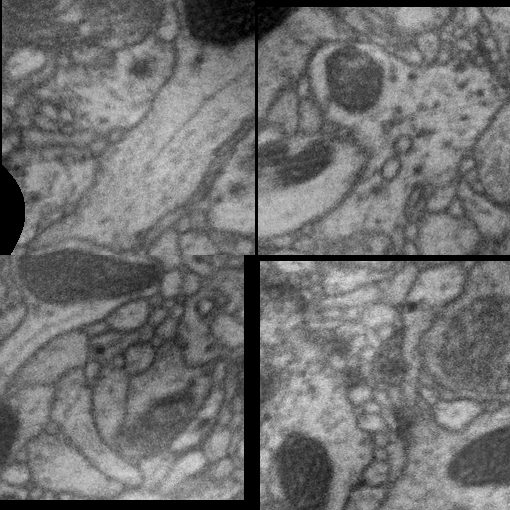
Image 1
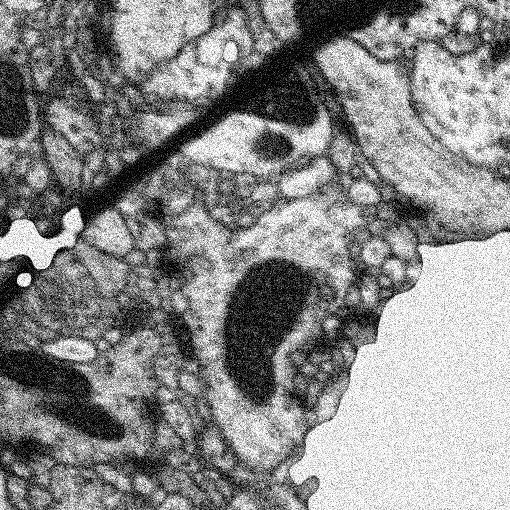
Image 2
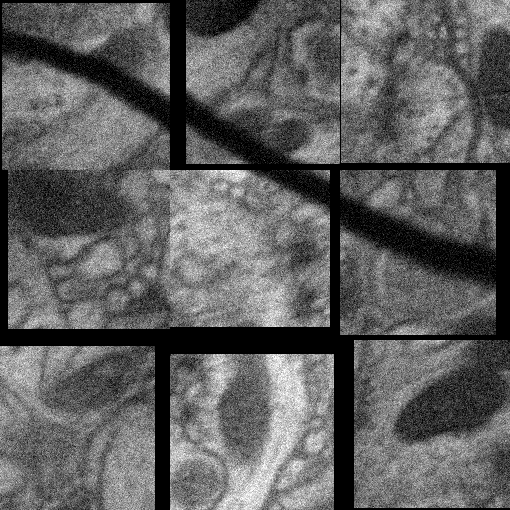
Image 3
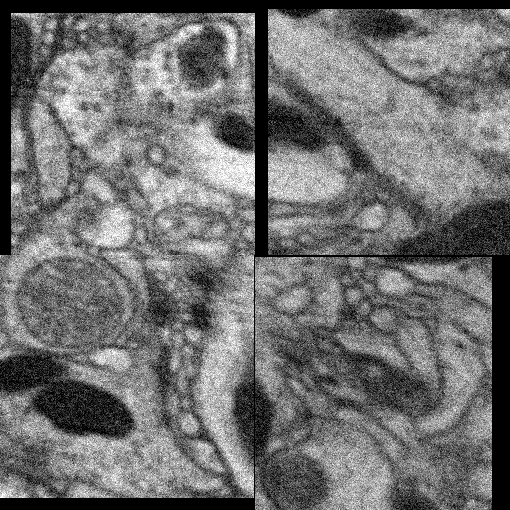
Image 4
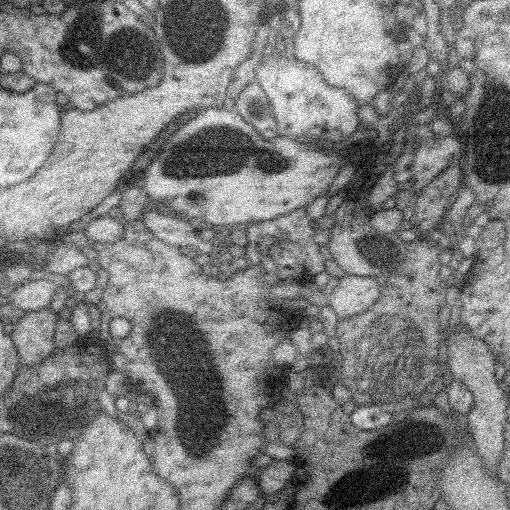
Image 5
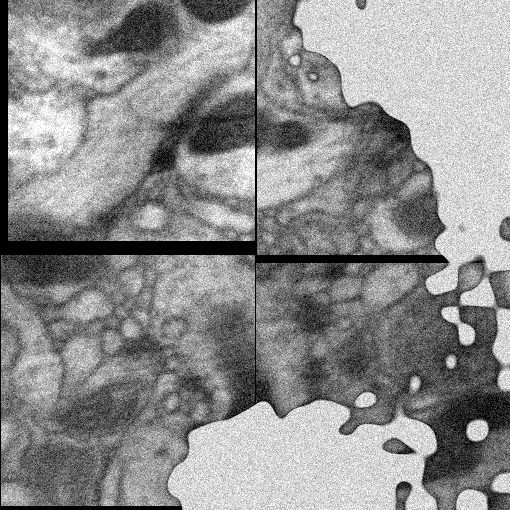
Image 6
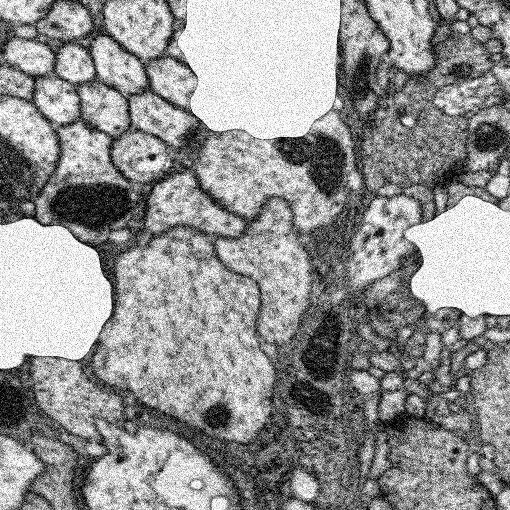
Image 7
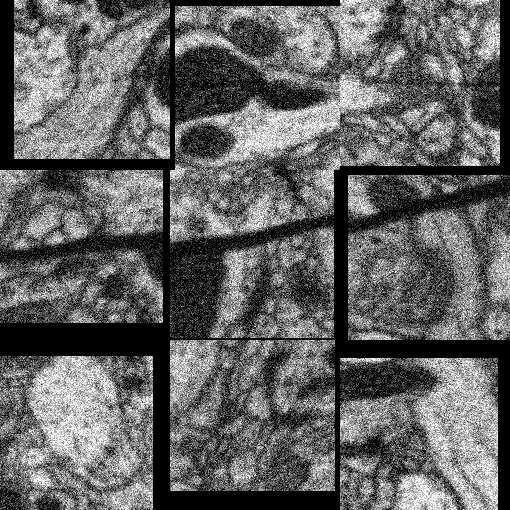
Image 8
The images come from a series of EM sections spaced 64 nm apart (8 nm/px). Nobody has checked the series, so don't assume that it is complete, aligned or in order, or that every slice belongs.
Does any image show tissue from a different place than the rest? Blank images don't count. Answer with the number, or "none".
7

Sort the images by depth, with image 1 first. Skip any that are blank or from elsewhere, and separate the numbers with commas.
1, 4, 3, 6, 5, 2, 8

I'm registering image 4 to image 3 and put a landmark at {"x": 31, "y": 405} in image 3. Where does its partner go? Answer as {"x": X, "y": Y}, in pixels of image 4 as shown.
{"x": 459, "y": 409}

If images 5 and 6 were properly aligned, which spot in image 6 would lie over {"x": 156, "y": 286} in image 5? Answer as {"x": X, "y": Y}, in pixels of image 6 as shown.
{"x": 206, "y": 279}

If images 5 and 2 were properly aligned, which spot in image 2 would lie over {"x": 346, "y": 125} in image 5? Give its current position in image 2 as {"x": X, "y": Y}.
{"x": 149, "y": 90}

